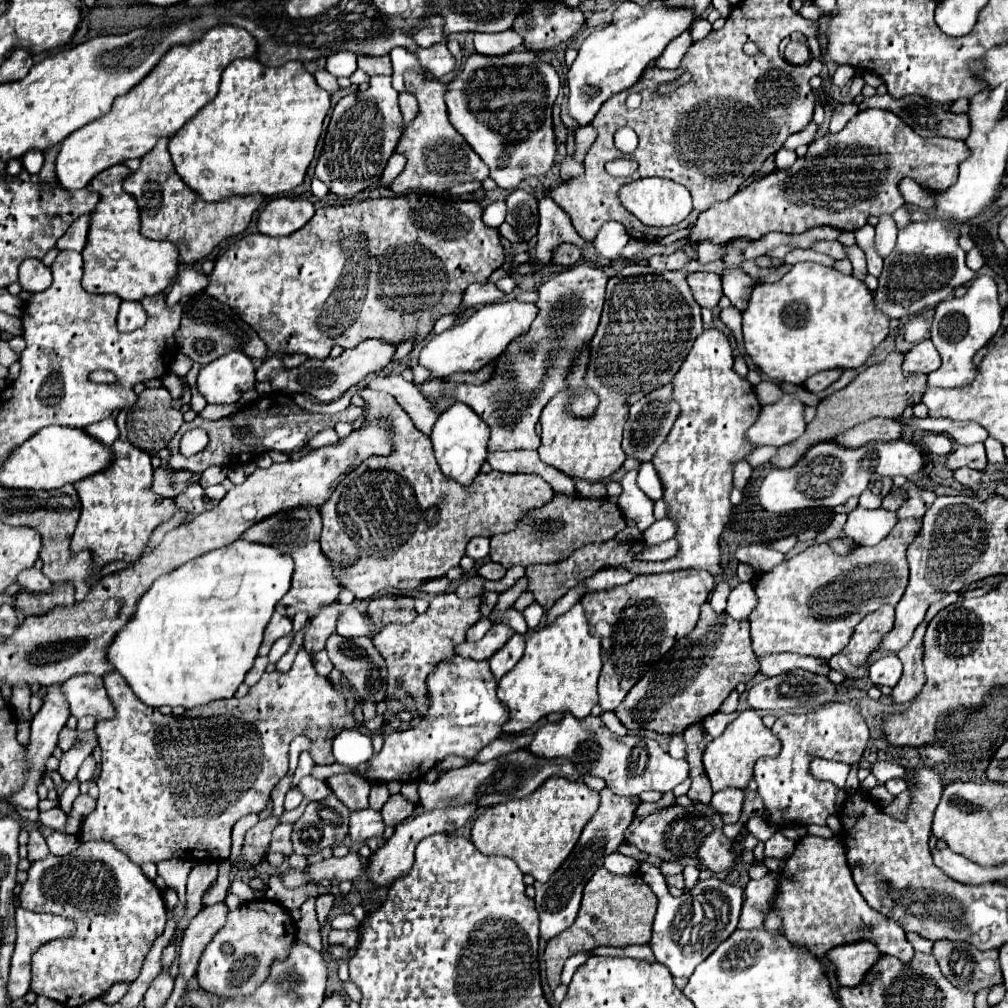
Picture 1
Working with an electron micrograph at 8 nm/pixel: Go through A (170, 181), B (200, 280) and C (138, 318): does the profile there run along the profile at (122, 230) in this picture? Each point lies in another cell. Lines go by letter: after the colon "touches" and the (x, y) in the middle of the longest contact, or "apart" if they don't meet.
A: touches (140, 222)
B: touches (174, 278)
C: touches (131, 299)

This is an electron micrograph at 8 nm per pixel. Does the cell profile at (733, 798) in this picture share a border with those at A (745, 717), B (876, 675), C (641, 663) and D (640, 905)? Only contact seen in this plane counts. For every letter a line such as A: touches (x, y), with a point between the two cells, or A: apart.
A: touches (728, 787)
B: apart
C: apart
D: apart

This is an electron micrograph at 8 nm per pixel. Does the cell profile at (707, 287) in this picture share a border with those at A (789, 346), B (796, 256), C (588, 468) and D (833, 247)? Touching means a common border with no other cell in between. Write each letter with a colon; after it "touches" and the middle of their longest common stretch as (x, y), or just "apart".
A: apart
B: apart
C: touches (690, 288)
D: apart

